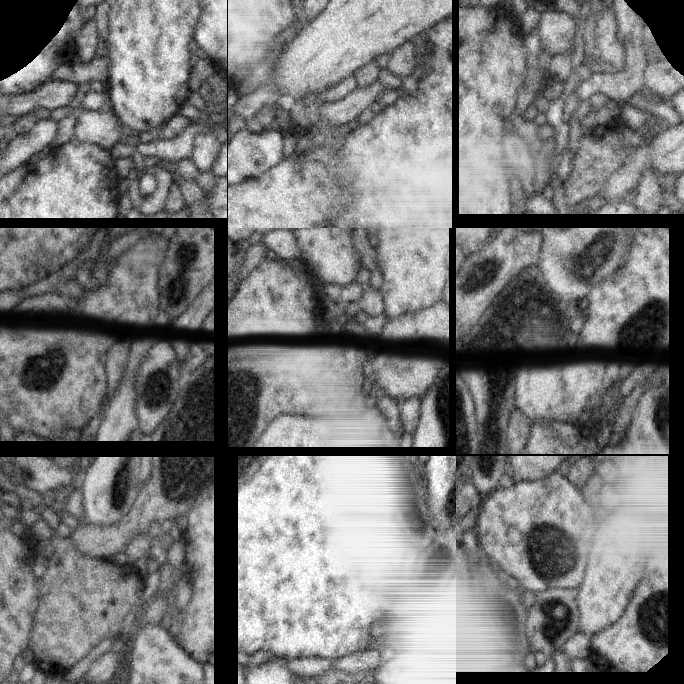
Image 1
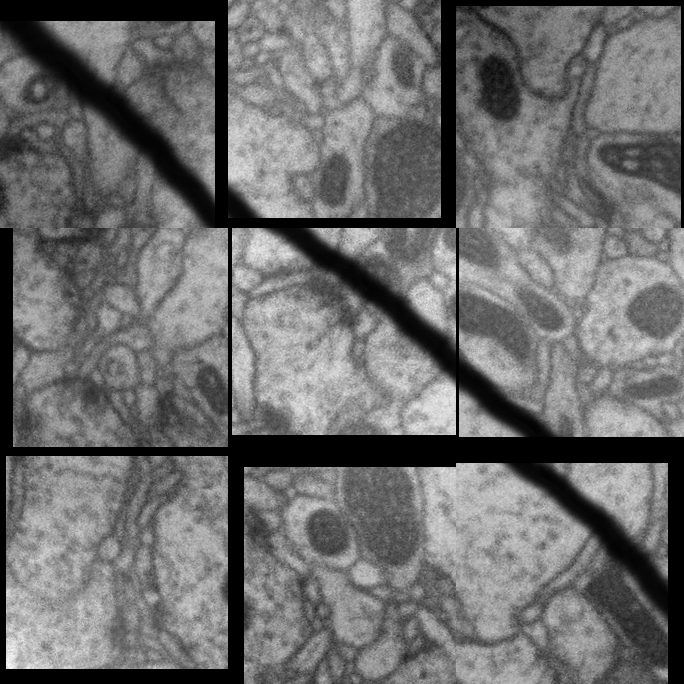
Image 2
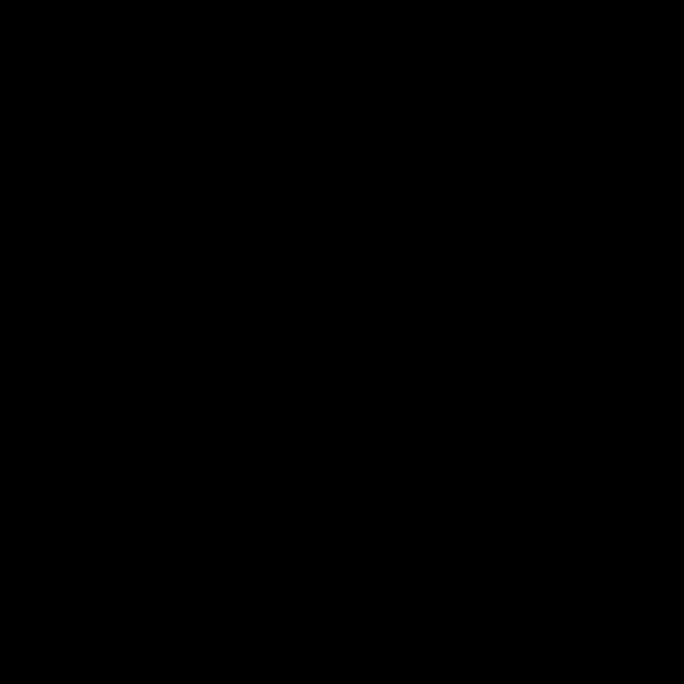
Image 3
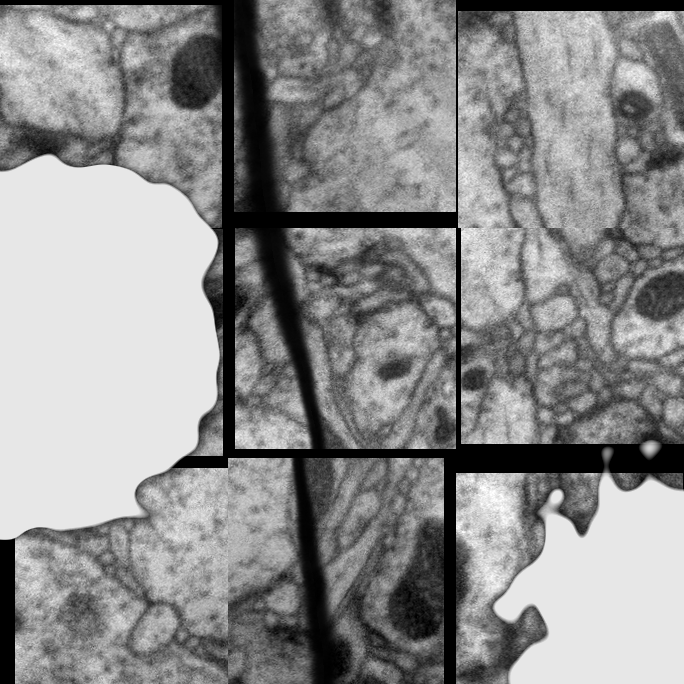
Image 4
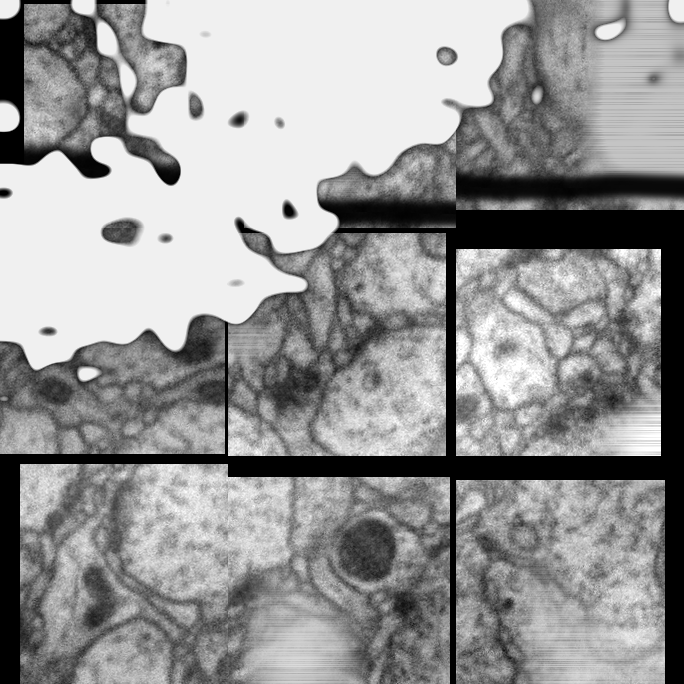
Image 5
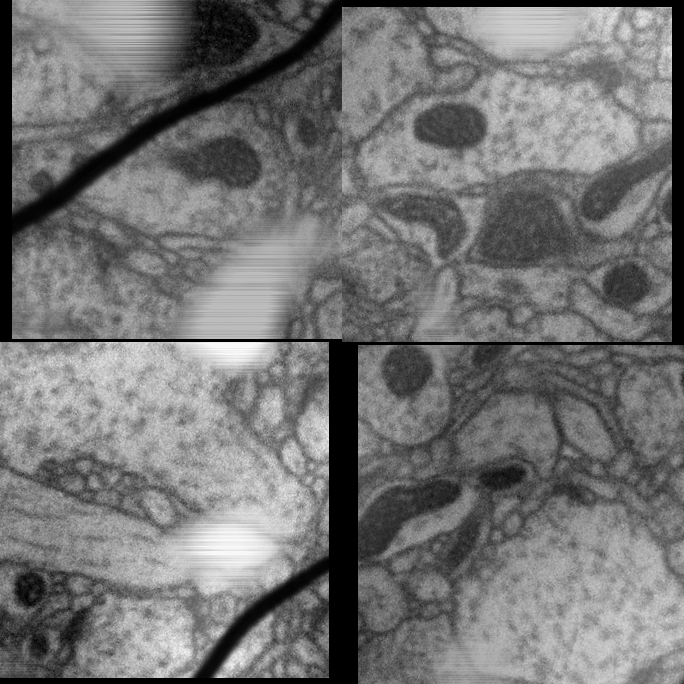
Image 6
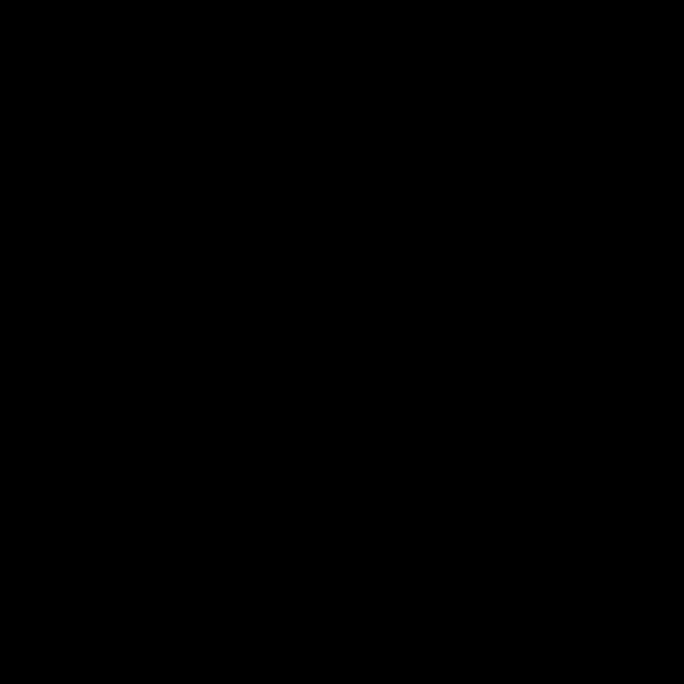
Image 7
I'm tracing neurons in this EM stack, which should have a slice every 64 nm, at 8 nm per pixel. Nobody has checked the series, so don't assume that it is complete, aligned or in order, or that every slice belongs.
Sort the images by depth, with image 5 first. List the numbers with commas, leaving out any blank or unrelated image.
5, 2, 1, 6, 4

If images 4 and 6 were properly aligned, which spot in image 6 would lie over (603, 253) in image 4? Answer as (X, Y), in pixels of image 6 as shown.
(210, 594)

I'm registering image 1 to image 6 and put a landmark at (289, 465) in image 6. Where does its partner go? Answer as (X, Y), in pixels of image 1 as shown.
(280, 236)

